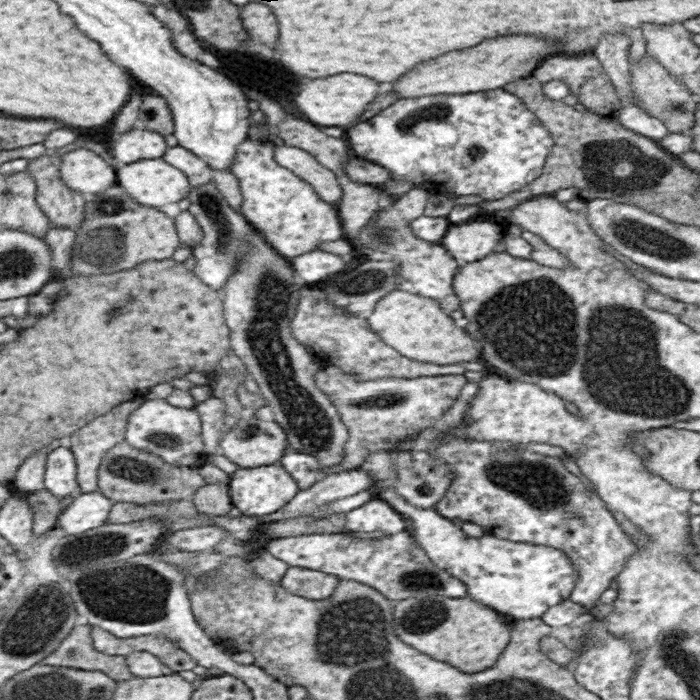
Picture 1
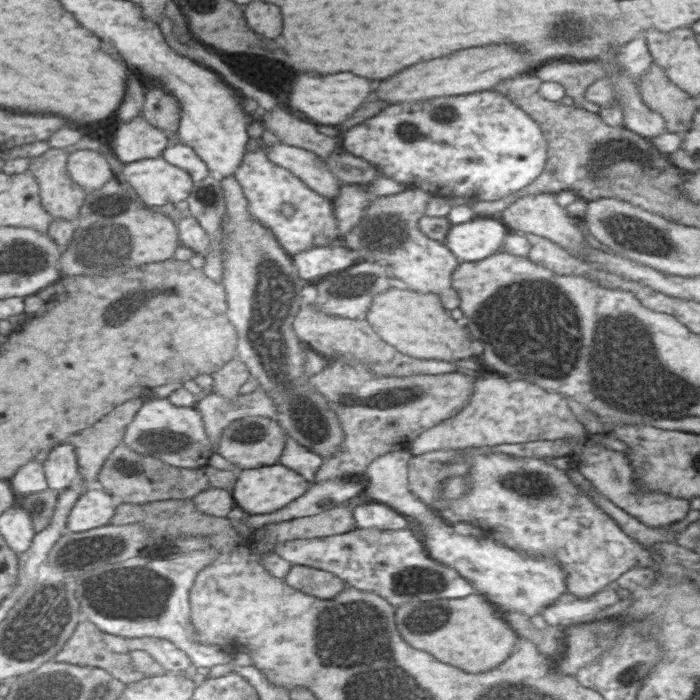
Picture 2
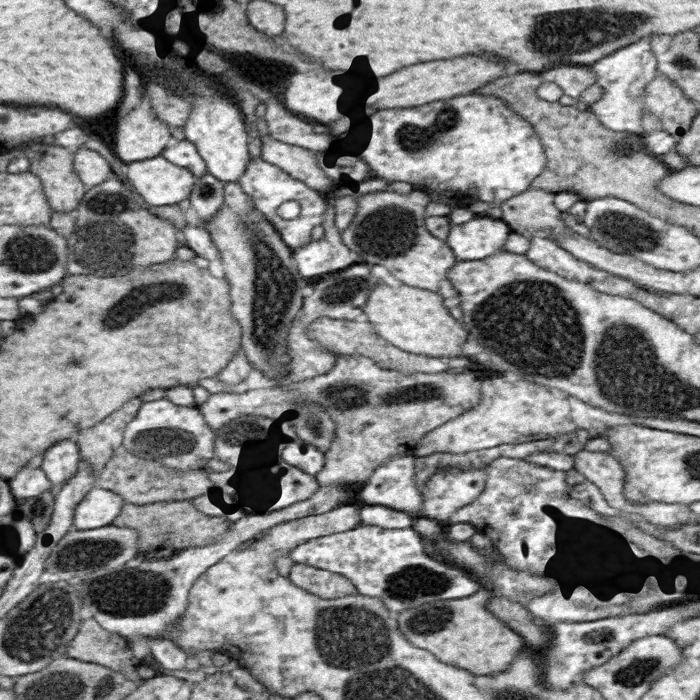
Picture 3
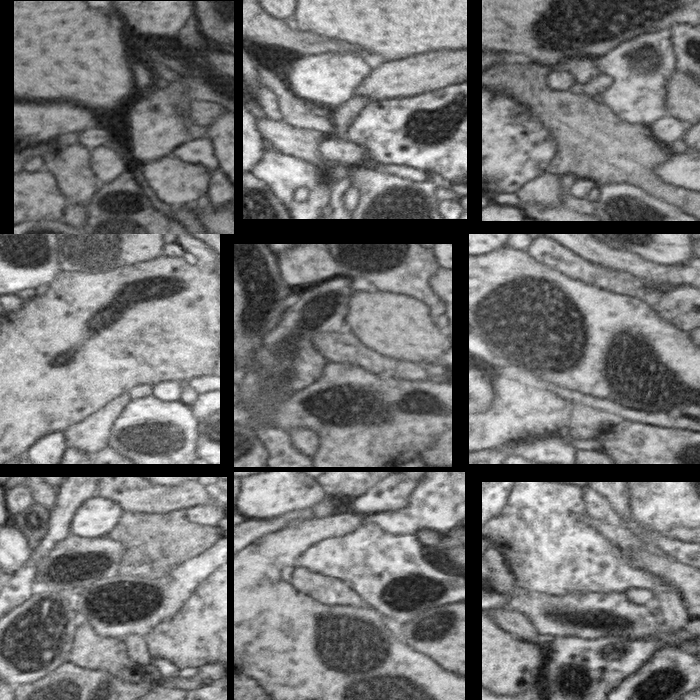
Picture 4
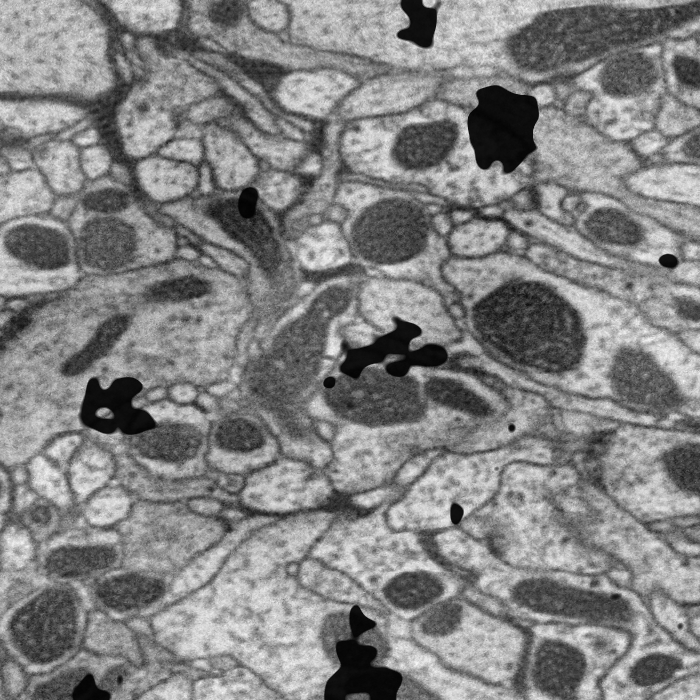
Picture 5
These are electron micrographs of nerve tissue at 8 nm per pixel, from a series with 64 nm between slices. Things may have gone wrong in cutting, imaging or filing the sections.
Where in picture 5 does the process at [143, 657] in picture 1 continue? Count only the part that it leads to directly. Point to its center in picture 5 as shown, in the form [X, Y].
[173, 699]

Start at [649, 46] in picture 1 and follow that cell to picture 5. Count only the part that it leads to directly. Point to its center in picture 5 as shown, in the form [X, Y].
[696, 78]

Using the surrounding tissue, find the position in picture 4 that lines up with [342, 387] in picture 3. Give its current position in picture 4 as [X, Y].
[327, 398]

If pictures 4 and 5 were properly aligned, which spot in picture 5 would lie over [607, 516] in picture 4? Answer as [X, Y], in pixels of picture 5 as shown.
[593, 501]

